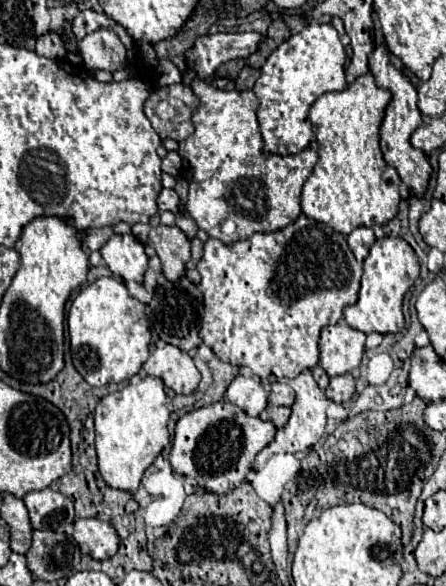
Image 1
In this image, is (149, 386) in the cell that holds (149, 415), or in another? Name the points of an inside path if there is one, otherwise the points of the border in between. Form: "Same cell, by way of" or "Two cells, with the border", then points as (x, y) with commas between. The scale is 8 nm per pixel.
Same cell, by way of (150, 401)

